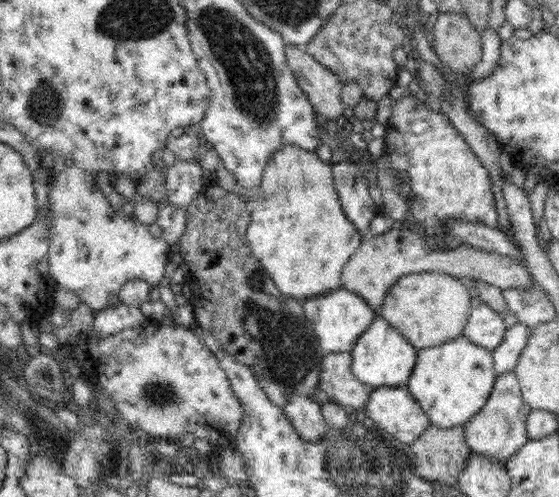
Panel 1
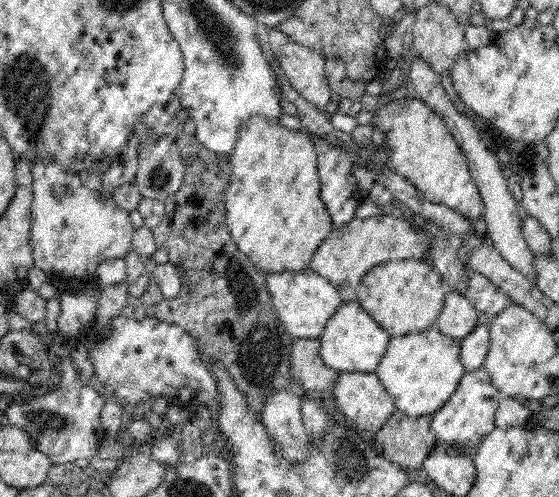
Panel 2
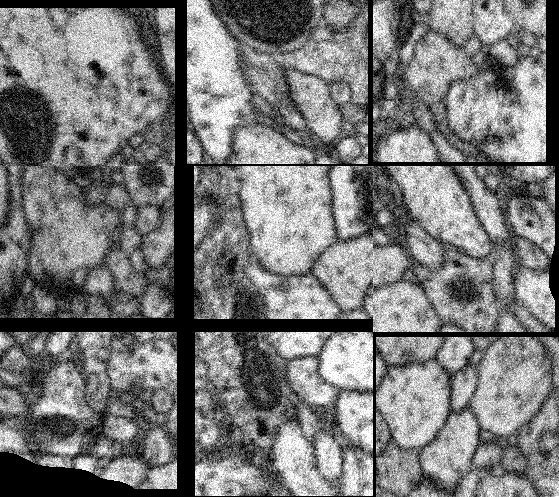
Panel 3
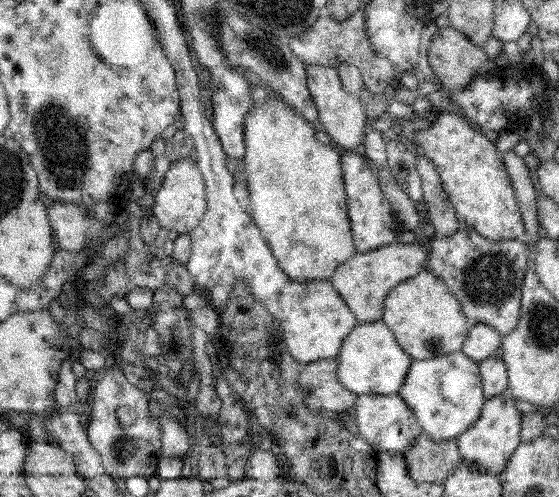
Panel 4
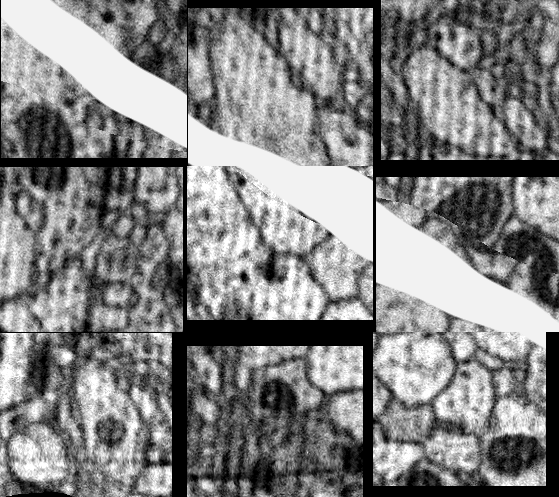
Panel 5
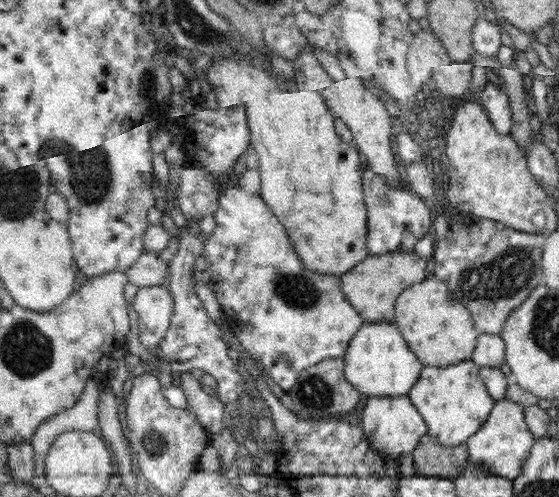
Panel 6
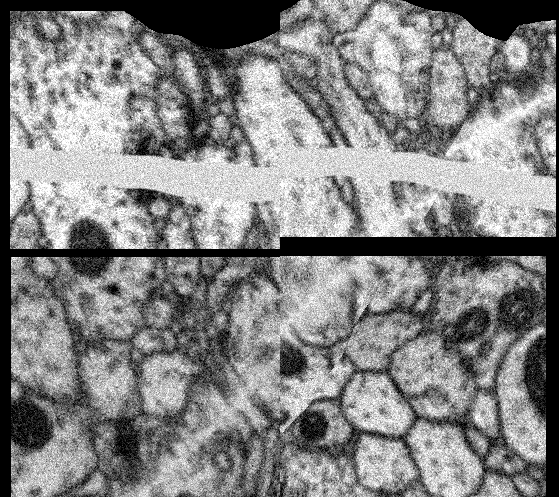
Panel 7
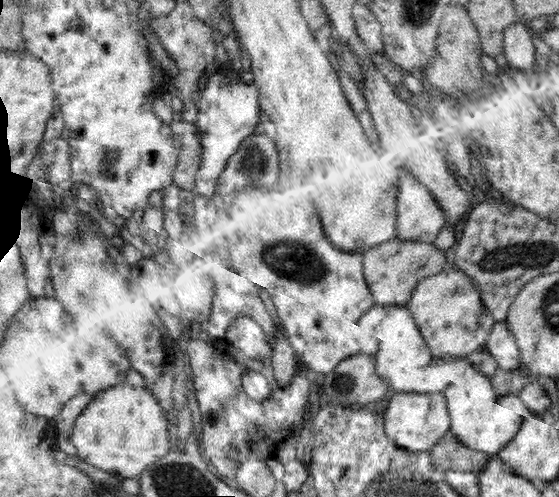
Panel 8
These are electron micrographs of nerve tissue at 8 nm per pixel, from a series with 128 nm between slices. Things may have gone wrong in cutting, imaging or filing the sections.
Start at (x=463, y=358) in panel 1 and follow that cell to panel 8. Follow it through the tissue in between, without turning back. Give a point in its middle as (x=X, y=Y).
(x=487, y=416)

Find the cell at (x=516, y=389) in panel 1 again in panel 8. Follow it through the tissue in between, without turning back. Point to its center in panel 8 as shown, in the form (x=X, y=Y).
(x=538, y=453)

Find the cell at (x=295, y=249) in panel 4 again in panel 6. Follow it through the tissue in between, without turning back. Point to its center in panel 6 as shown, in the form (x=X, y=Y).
(x=304, y=166)

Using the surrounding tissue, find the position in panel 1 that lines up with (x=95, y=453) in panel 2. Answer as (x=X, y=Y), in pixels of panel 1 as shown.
(x=126, y=476)

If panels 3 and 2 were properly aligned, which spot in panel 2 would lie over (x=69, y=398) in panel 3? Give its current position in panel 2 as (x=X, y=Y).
(x=84, y=393)

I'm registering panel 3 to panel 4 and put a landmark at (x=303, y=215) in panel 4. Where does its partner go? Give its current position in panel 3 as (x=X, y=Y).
(x=289, y=200)

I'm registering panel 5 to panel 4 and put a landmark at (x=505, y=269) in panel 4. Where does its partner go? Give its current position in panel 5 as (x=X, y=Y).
(x=486, y=203)

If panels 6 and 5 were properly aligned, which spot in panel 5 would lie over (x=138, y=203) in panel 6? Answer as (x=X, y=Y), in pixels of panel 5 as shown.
(x=100, y=194)

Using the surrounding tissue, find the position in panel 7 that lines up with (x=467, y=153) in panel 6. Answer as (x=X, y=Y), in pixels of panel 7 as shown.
(x=483, y=152)

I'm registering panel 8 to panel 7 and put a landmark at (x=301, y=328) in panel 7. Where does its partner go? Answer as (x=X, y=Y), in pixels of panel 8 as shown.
(x=335, y=232)

